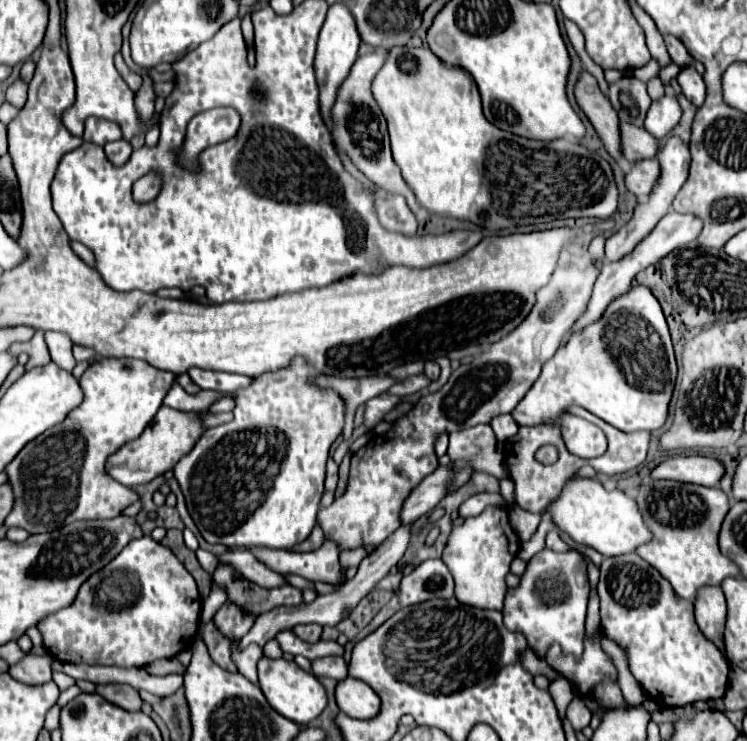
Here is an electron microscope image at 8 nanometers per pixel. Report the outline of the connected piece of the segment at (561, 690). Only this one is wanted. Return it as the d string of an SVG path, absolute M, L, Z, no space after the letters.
M555 677L555 679L551 681L551 685L549 685L549 693L551 693L551 697L553 697L555 705L557 705L559 715L565 713L567 705L569 705L571 699L577 695L577 693L575 693L575 687L571 687L571 683L569 683L565 677Z

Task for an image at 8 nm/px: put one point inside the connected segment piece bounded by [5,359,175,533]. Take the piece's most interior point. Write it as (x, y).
(58, 478)

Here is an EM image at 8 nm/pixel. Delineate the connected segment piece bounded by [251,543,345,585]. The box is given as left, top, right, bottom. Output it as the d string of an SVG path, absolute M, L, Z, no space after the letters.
M323 543L309 553L277 551L267 547L251 547L251 553L277 573L295 573L309 581L323 581L329 585L343 585L345 575L339 563L339 549L335 543Z

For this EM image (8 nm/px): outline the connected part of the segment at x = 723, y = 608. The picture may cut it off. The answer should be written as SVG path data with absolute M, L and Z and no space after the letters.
M703 587L695 599L695 619L705 635L721 653L725 653L723 629L727 623L727 603L721 587Z

